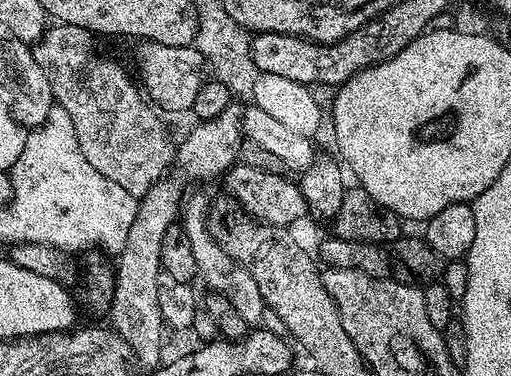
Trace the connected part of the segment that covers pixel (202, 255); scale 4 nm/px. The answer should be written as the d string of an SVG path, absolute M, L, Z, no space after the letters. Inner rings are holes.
M195 194L191 199L188 197L181 206L181 225L185 236L189 236L189 248L193 248L193 260L200 279L207 281L207 290L221 295L249 324L259 324L265 315L261 288L257 288L257 280L249 276L249 272L225 248L215 237L212 227L207 227L207 202L201 195Z

